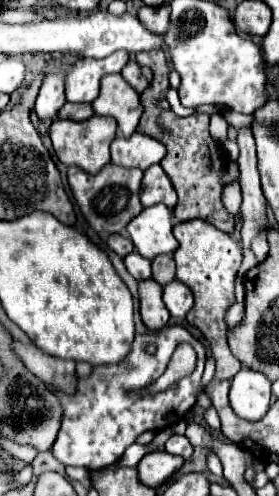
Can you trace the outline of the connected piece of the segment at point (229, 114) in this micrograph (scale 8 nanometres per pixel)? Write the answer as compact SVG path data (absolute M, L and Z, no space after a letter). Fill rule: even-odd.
M222 110L222 116L228 120L230 126L234 126L236 130L242 128L242 126L250 126L250 116L244 116L244 114L238 114L234 110Z

